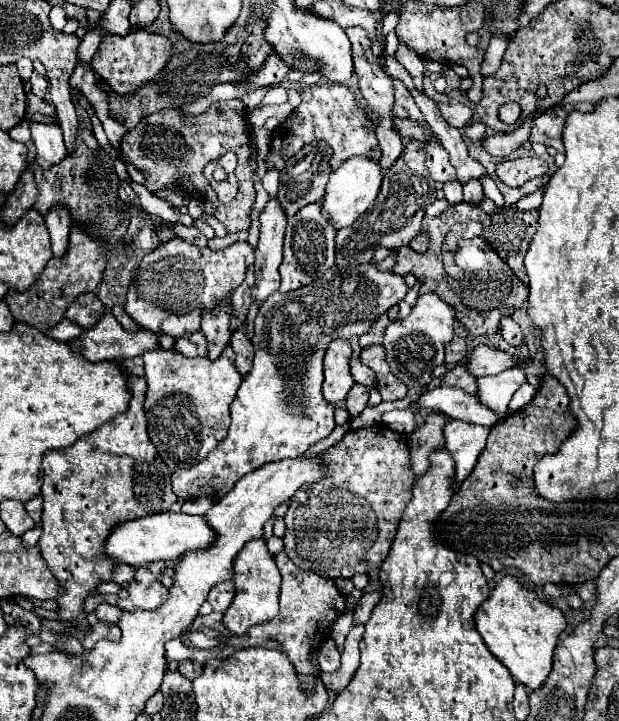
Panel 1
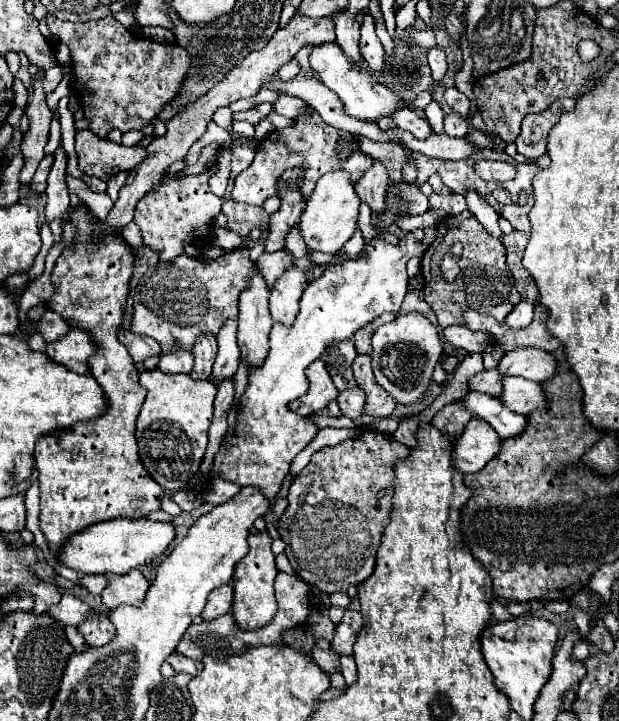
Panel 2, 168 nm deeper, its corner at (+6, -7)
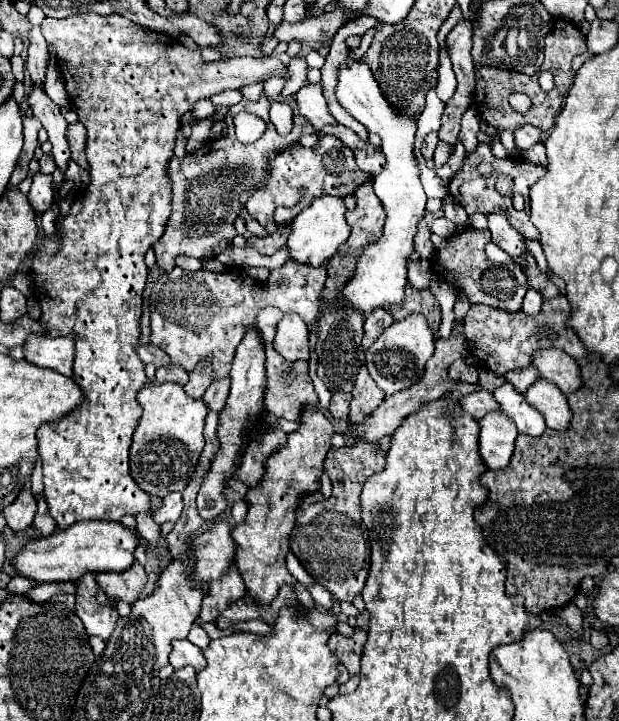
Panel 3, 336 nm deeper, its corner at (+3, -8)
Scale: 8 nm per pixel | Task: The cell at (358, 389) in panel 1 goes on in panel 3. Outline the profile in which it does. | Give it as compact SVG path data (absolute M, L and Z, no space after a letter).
M333 392L331 402L329 402L329 412L331 412L331 416L333 416L333 418L343 418L343 420L347 420L349 402L351 402L351 394Z

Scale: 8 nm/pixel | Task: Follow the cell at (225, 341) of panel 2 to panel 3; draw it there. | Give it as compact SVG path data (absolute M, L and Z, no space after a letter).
M227 378L227 380L217 380L217 382L213 382L213 384L207 388L207 392L203 394L201 400L205 402L205 406L207 406L209 410L221 412L223 404L225 404L225 394L229 394L229 378Z

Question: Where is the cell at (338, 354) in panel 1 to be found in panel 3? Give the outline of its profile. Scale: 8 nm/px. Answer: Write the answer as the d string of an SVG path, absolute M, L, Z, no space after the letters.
M273 340L267 342L267 384L265 384L265 410L285 420L299 420L299 410L303 404L317 404L319 398L313 390L313 382L307 374L307 362L301 360L297 364L289 364L285 368L285 360L277 356L273 348Z

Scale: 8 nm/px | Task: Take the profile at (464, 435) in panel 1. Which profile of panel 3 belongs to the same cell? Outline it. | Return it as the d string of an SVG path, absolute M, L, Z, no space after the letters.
M489 412L479 420L479 452L489 470L505 468L511 460L515 440L519 436L515 422L503 412Z

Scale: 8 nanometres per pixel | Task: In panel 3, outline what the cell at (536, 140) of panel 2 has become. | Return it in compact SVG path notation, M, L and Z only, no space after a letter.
M529 124L517 128L517 130L513 132L513 136L515 136L515 146L517 146L519 150L529 150L533 144L541 142L541 130L539 130L539 128L533 128L533 126L529 126Z

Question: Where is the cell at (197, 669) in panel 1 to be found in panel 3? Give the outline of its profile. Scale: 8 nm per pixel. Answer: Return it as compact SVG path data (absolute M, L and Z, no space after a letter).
M173 640L173 652L169 656L169 664L179 670L183 666L193 666L197 672L205 668L205 656L203 650L191 644L189 640Z

